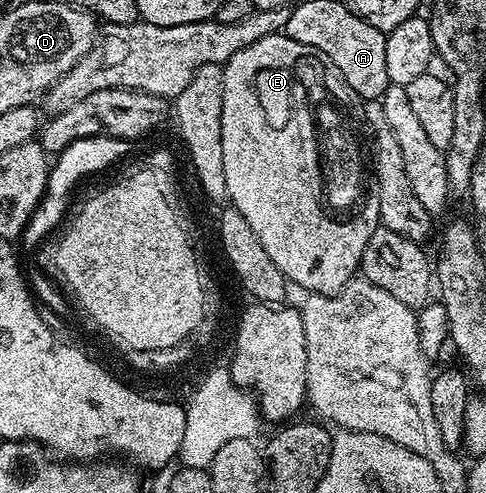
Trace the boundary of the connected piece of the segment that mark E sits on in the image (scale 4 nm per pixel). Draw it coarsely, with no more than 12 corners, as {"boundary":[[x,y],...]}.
{"boundary":[[271,34],[225,62],[222,172],[293,287],[337,294],[380,220],[360,95]]}

